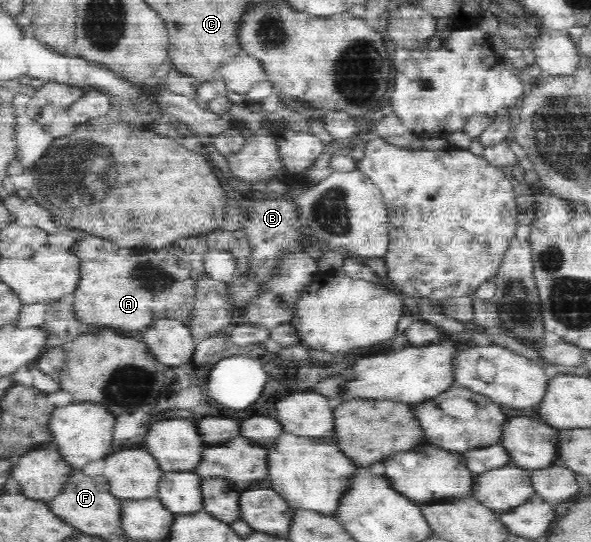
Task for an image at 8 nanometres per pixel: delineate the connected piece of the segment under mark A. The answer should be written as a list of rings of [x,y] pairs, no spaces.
[[[219,228],[209,235],[181,239],[175,247],[161,247],[151,251],[133,251],[119,247],[113,239],[87,234],[72,247],[82,263],[82,276],[74,291],[76,314],[81,321],[101,323],[104,328],[127,331],[141,330],[161,317],[179,317],[179,307],[193,308],[196,296],[191,297],[196,283],[205,273],[203,255],[207,250],[221,250],[235,256],[240,274],[250,272],[254,247],[246,229],[227,231]]]

